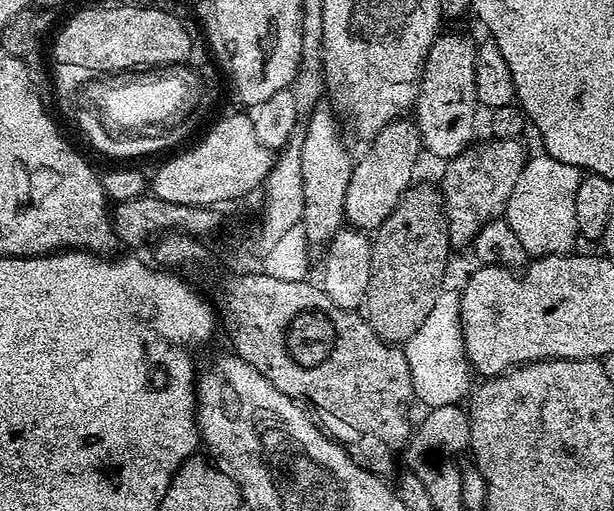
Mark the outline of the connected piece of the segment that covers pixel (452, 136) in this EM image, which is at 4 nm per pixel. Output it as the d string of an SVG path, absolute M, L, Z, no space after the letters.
M441 32L436 42L426 55L424 70L420 76L420 94L416 97L414 120L420 132L420 144L436 157L451 159L457 157L462 150L473 144L472 132L476 129L476 88L474 87L474 63L476 62L477 42L463 37L460 33Z

